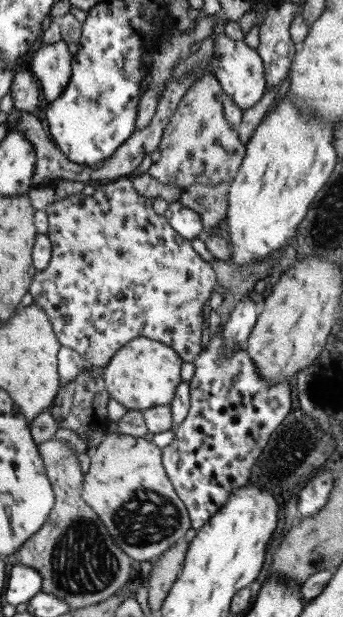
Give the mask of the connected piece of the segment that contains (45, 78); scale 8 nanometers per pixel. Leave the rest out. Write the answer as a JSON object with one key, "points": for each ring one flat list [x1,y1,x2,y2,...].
{"points":[[65,41,55,44,42,42,32,58,31,70,49,104,65,92,72,75,72,55,67,46]]}

